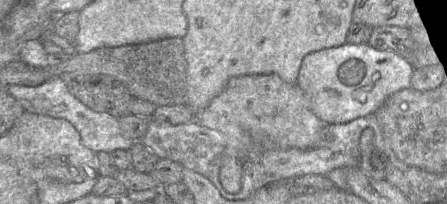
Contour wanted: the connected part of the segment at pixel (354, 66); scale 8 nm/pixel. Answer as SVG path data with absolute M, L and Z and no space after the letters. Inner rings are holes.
M345 43L307 54L301 62L296 84L309 98L318 118L330 124L347 123L374 114L393 94L411 88L413 72L413 66L395 53L377 50L369 44Z

